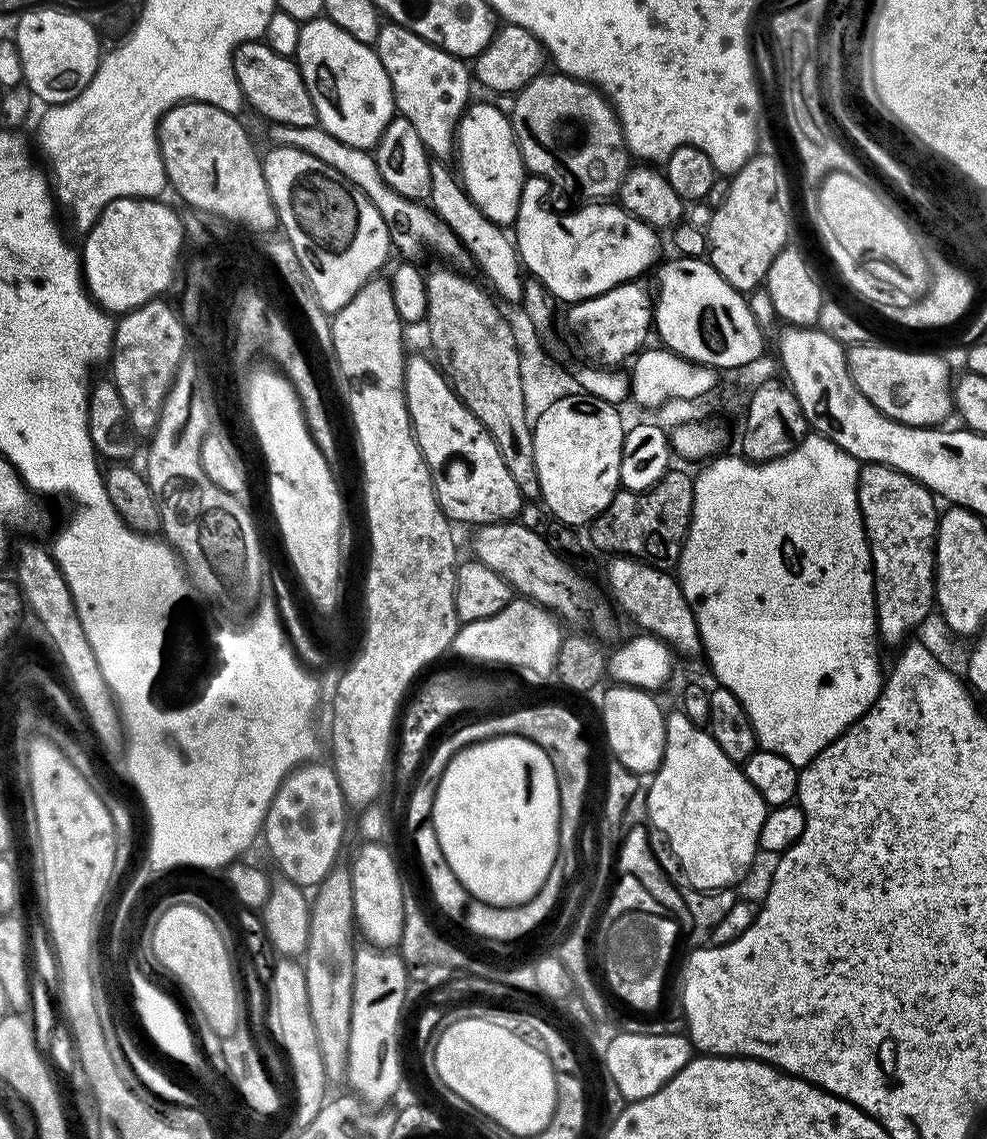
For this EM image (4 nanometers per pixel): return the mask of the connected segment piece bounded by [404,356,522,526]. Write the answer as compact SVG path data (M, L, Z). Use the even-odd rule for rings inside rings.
M416 356L404 366L404 398L408 401L408 416L412 420L412 431L420 452L432 472L432 485L436 488L436 497L440 508L447 514L449 521L460 520L469 526L499 524L511 521L520 512L522 497L518 486L514 486L514 478L510 478L510 470L506 470L506 462L502 462L502 454L494 442L494 438L474 418L467 406L460 401L455 391L436 392L432 396L432 364L422 357Z

